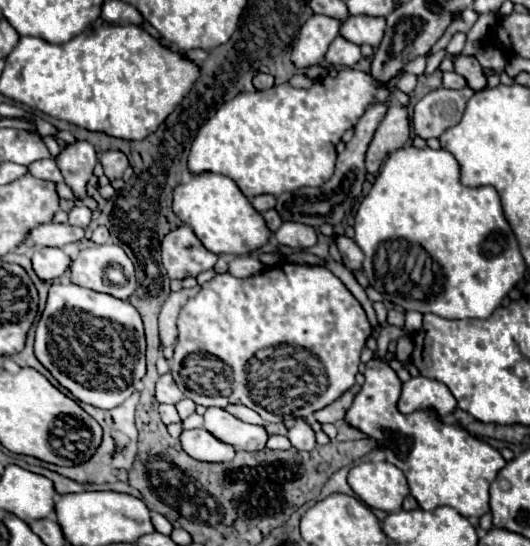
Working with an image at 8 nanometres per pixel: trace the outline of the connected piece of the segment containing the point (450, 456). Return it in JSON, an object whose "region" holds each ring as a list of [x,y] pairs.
{"region":[[[372,358],[366,364],[364,376],[366,382],[354,398],[346,422],[380,444],[386,452],[386,460],[404,472],[410,494],[418,500],[420,508],[434,510],[438,506],[450,506],[466,518],[480,518],[490,512],[488,488],[494,482],[494,476],[498,476],[498,472],[506,466],[502,454],[490,444],[470,436],[460,426],[440,422],[432,410],[400,414],[396,400],[400,396],[402,382],[386,362]]]}

